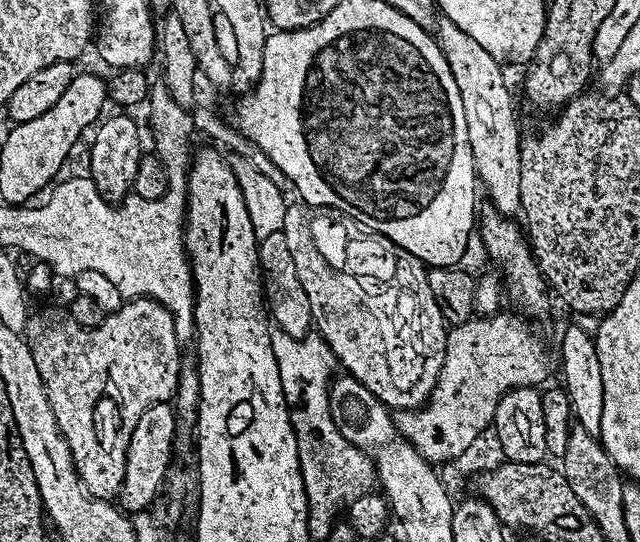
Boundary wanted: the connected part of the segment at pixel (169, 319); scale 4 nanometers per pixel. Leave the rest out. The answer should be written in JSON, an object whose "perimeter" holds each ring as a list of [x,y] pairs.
{"perimeter":[[[135,298],[122,302],[120,309],[106,314],[105,320],[97,327],[81,327],[69,316],[68,310],[41,311],[30,314],[29,320],[25,322],[24,337],[31,349],[31,357],[35,357],[35,365],[39,369],[39,377],[43,377],[43,389],[47,389],[47,401],[51,401],[51,409],[55,409],[55,421],[59,421],[61,436],[67,441],[71,449],[73,464],[77,475],[86,491],[95,499],[106,499],[113,501],[121,494],[123,477],[127,469],[127,449],[131,441],[131,433],[143,417],[143,413],[151,405],[156,403],[167,403],[174,398],[177,391],[177,382],[180,377],[180,369],[183,358],[183,344],[176,337],[175,321],[173,315],[161,303],[150,298]]]}

